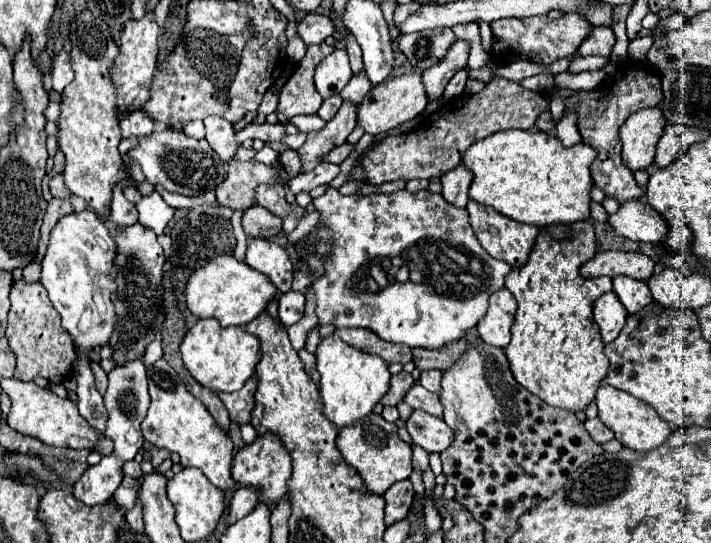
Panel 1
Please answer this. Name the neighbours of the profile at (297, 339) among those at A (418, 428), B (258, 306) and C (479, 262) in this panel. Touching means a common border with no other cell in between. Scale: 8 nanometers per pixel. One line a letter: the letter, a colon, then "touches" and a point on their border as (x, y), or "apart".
A: apart
B: apart
C: touches (314, 304)

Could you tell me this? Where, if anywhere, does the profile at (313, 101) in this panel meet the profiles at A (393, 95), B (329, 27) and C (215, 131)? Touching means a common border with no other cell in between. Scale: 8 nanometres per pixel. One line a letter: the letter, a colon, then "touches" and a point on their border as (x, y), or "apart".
A: apart
B: touches (315, 44)
C: apart

